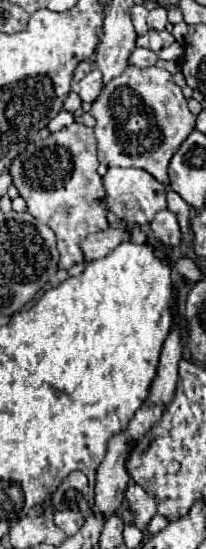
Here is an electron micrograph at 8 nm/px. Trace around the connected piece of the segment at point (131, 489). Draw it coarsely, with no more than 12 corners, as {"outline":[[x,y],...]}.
{"outline":[[131,483],[125,497],[135,525],[145,531],[157,503],[141,485]]}

